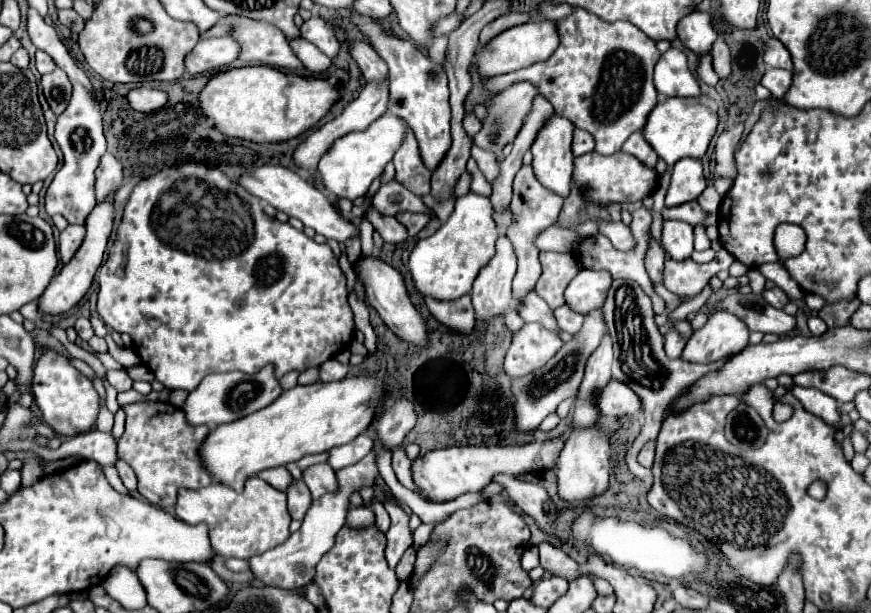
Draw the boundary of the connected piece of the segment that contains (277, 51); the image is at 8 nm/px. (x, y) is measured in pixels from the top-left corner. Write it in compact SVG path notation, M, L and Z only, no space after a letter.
M236 17L232 35L242 45L242 63L260 63L288 73L300 73L306 69L304 63L300 63L300 59L292 51L286 35L278 27L272 27L262 21Z

